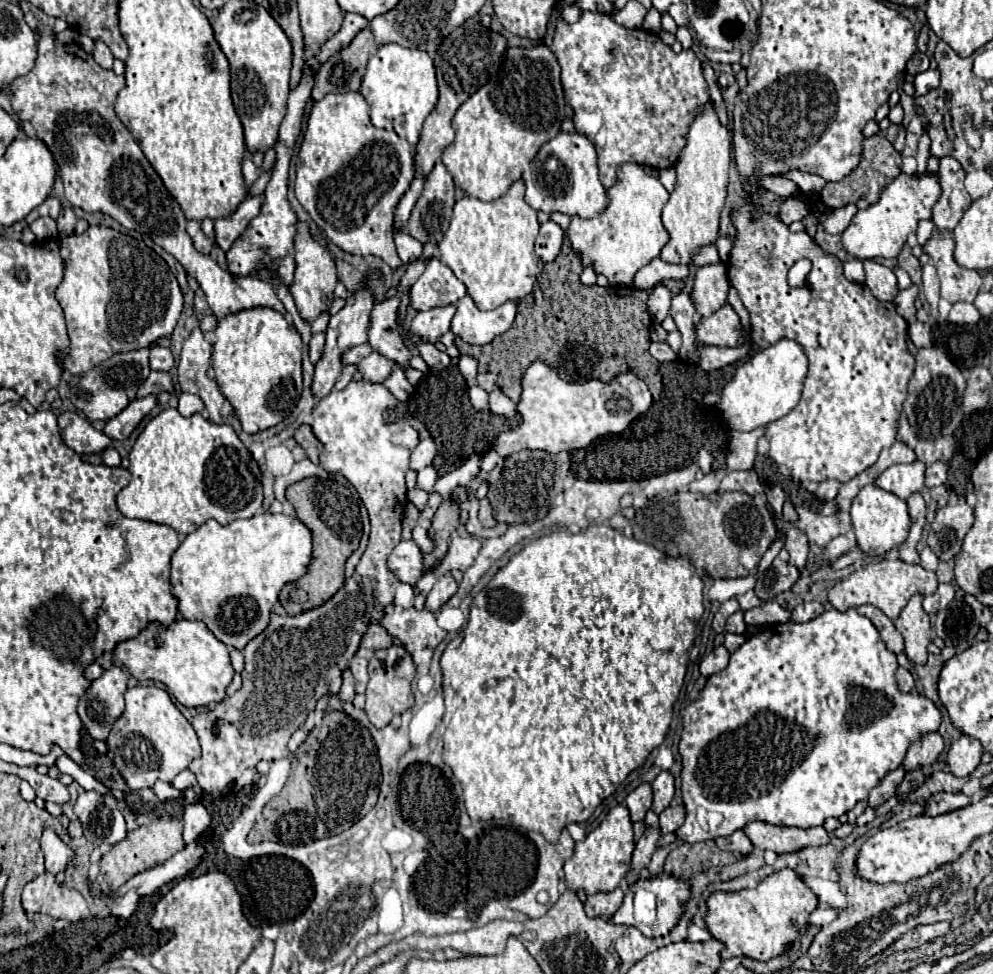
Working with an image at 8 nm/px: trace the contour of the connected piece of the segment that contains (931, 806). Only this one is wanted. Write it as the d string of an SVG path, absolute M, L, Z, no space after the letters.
M936 793L926 801L928 815L942 815L948 811L962 809L972 803L972 797L966 797L964 793Z

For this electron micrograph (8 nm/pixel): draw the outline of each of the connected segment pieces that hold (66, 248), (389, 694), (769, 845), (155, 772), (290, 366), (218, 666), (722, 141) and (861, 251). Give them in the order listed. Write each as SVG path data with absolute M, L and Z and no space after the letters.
M98 225L88 227L82 235L62 237L60 247L66 265L64 281L56 289L56 299L64 309L70 335L70 355L62 359L62 365L68 371L72 371L72 375L80 377L82 373L116 353L148 347L156 343L160 337L172 335L182 311L182 291L166 261L144 241Z
M392 645L388 649L380 649L374 651L374 655L370 657L368 663L368 687L366 687L366 715L370 719L370 723L378 729L386 727L390 723L390 719L394 715L400 715L404 711L408 711L414 705L414 693L410 689L410 683L416 675L416 665L412 661L412 655L402 647L402 645Z
M754 821L744 827L744 833L750 837L756 849L774 851L774 853L794 853L804 847L818 847L830 841L830 835L824 827L800 829L800 827L778 827L764 821Z
M134 687L126 691L126 709L112 723L106 745L108 757L118 767L130 791L152 789L158 779L172 783L202 753L194 727L178 711L170 695L158 687Z
M248 309L228 315L218 321L216 343L212 353L212 367L216 371L216 383L224 397L234 405L236 417L246 433L260 433L286 419L296 407L302 393L302 339L300 333L286 323L286 319L274 309Z
M178 619L166 629L156 621L150 623L134 639L118 643L112 651L112 659L124 665L138 681L162 681L184 707L220 703L234 675L226 645L218 641L202 621L188 619Z
M712 103L706 105L704 113L698 115L690 131L686 135L686 147L680 153L676 163L678 171L678 185L670 193L670 199L662 211L662 223L670 233L670 241L660 253L664 263L680 263L690 265L692 255L704 247L714 245L718 239L718 223L720 211L726 201L726 185L728 185L728 169L730 169L730 141L728 129L720 125Z
M900 173L894 177L880 193L880 199L868 209L858 211L850 223L850 227L842 233L844 249L858 259L896 259L908 239L910 233L916 233L918 221L932 219L932 207L940 199L942 189L938 181L938 173L924 175L906 175Z

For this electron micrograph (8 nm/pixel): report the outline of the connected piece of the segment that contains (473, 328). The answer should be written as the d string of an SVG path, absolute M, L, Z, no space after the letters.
M466 295L456 303L456 315L452 319L452 333L470 345L486 345L494 337L506 333L516 317L516 303L506 301L492 311L480 311L472 297Z

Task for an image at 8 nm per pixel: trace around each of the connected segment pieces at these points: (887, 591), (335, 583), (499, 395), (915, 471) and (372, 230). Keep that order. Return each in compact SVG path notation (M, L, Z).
M882 559L878 563L870 563L864 565L862 569L856 569L848 579L836 583L830 589L828 599L838 611L848 611L850 607L860 607L860 605L874 605L880 611L884 611L892 621L896 621L912 595L916 593L930 595L936 591L936 587L938 581L932 571L926 571L920 565L908 565L900 559Z
M316 479L298 481L286 489L286 499L294 505L296 515L314 535L314 557L308 565L308 573L294 583L288 583L280 593L280 603L288 615L298 615L308 609L320 607L326 603L342 585L344 585L344 563L356 551L362 537L362 519L360 505L352 497L350 509L350 491L334 479Z
M500 389L492 391L490 393L490 403L488 403L488 409L496 415L502 415L506 419L512 419L516 415L516 403L510 401Z
M914 461L910 465L892 465L874 483L880 489L898 495L900 499L908 499L912 493L922 491L924 469L926 465L922 461Z
M352 91L352 93L328 93L322 101L316 101L312 111L310 111L310 117L308 117L308 129L304 133L304 141L300 145L300 153L298 153L298 159L300 163L296 163L296 197L298 201L302 203L302 207L308 211L308 215L312 217L312 221L320 227L320 231L324 231L324 235L334 243L338 245L342 251L346 253L352 253L352 255L376 255L380 259L384 259L392 269L398 269L402 267L402 261L396 253L396 245L394 245L394 231L392 231L392 211L396 207L396 201L400 201L400 197L404 195L404 191L408 189L410 181L412 181L412 145L404 139L400 139L394 131L386 131L386 129L376 129L372 123L370 123L370 115L368 115L368 103L366 99Z

